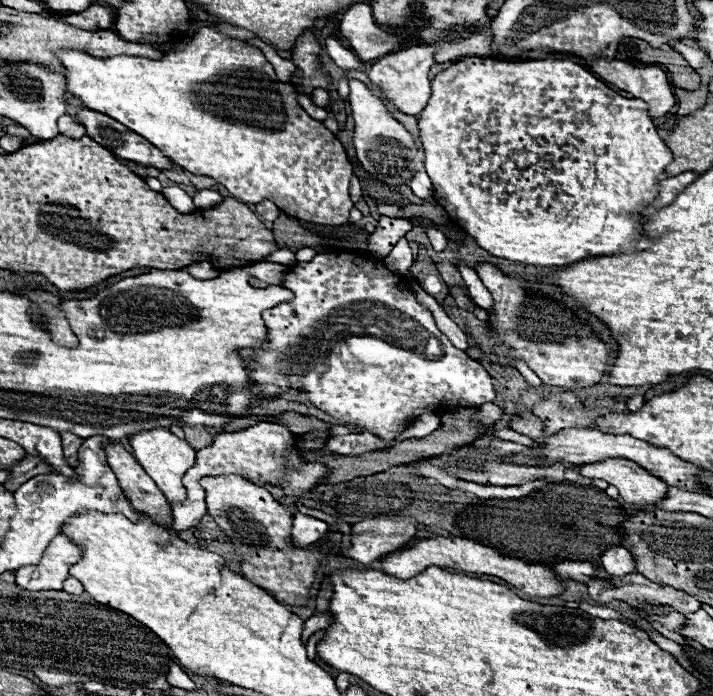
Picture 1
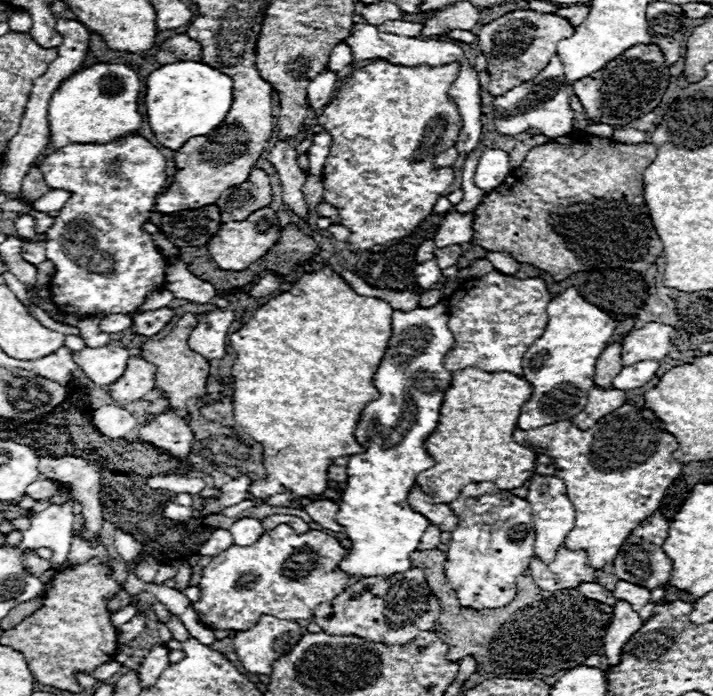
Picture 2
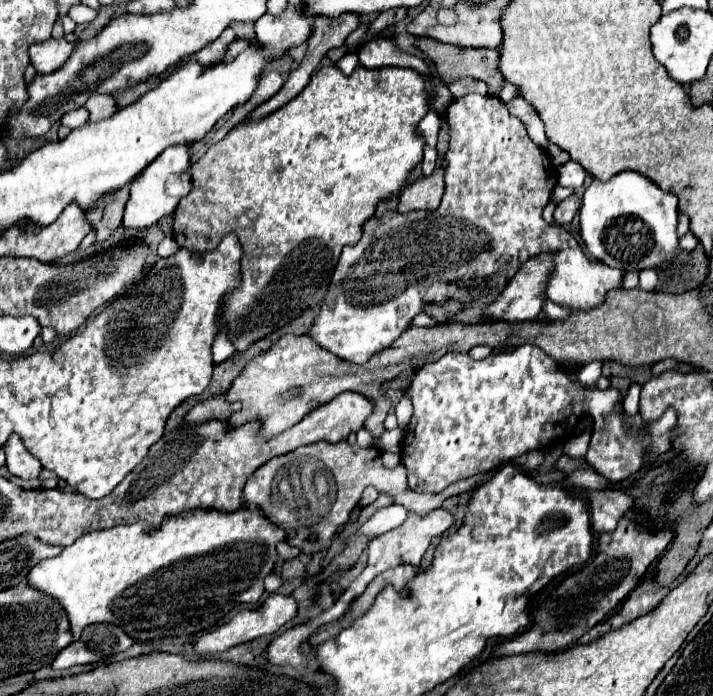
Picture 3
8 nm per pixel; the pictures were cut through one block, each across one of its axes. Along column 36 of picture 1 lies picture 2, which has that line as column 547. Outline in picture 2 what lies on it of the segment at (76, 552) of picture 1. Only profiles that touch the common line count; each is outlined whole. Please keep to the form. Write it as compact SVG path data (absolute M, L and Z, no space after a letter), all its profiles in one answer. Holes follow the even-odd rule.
M560 548L550 564L544 564L540 558L532 558L526 574L534 578L534 584L540 590L548 592L576 588L584 580L596 580L596 570L586 564L586 552L572 552L568 548Z

